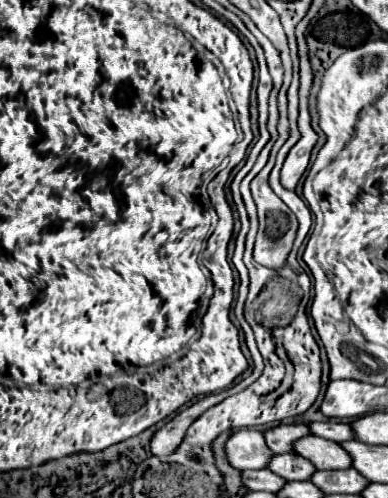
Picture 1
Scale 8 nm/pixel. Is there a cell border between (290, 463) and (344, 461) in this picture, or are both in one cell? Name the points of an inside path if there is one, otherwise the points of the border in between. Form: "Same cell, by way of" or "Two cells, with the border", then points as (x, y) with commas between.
Two cells, with the border (294, 452), (297, 455), (300, 455), (301, 457), (307, 459), (307, 461), (310, 461), (315, 466), (316, 470)

